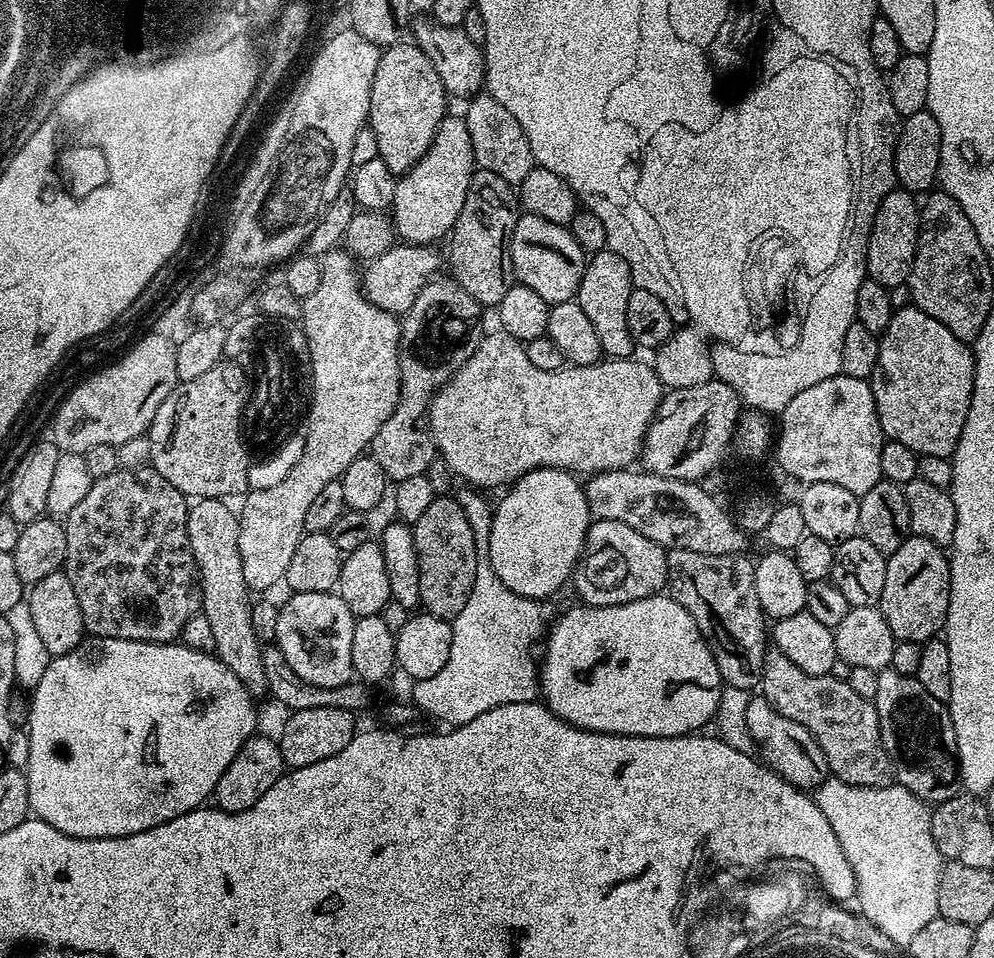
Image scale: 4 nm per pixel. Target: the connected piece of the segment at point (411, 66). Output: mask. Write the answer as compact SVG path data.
M397 42L380 53L366 121L378 140L378 158L394 174L406 174L418 163L446 115L446 93L442 78L438 78L438 70L430 66L430 58L426 58L415 43L404 43Z

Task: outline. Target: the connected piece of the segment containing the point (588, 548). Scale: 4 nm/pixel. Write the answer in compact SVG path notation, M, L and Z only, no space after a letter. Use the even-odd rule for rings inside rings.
M593 519L576 564L574 584L575 580L576 592L589 608L638 602L657 595L667 585L667 551L622 522Z

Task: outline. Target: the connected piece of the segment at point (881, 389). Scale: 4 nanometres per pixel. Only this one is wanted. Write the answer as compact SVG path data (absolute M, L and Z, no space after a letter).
M915 306L897 307L890 318L890 326L880 336L878 366L870 378L874 402L878 410L880 425L888 440L902 442L917 457L933 455L937 458L951 457L958 446L962 426L966 426L966 414L970 410L976 358L973 349L960 340L938 318L930 318Z

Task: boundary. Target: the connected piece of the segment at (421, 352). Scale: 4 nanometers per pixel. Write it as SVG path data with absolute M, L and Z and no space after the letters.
M440 274L429 280L426 286L422 286L418 298L414 298L414 306L410 306L410 310L403 313L400 320L400 397L394 414L390 414L386 422L382 422L382 430L374 434L370 445L370 455L378 462L378 466L382 466L389 481L423 476L429 471L432 459L437 459L436 442L432 439L428 426L428 408L440 385L468 361L481 339L480 312L482 313L480 303L470 298L470 294L466 294L466 290L462 290L456 280Z

